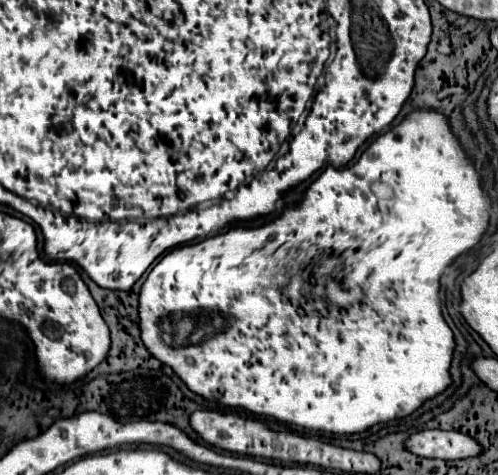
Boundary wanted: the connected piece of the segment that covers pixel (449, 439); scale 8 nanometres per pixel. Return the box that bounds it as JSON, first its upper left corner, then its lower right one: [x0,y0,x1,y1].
[406,431,482,459]

